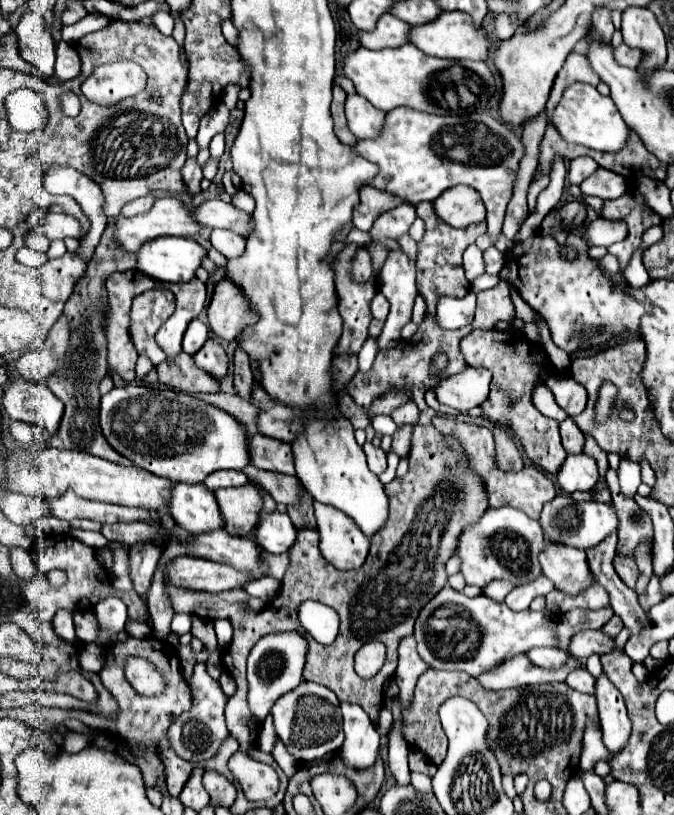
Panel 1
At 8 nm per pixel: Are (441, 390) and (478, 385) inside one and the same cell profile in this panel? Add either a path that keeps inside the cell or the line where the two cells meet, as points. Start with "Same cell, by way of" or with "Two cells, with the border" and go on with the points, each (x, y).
Same cell, by way of (460, 387)

